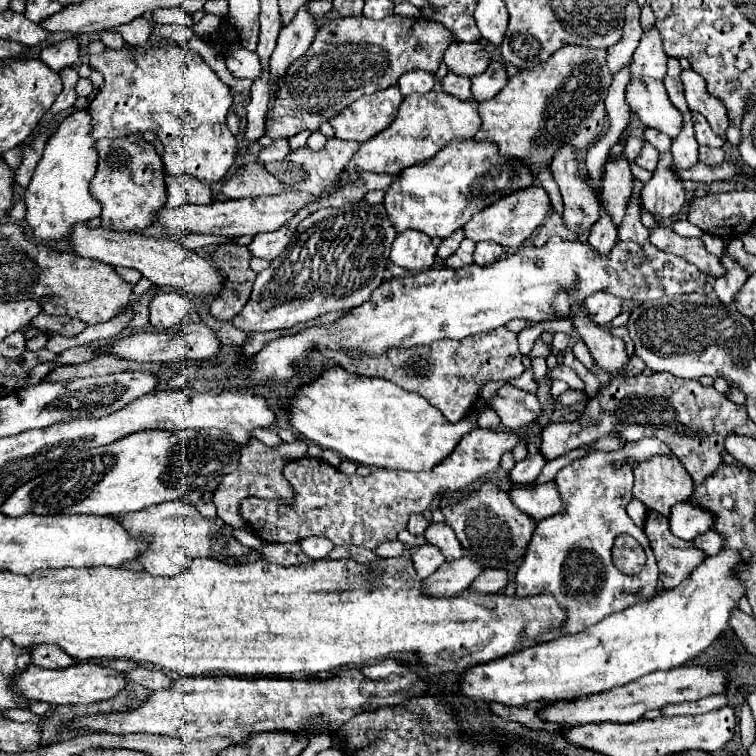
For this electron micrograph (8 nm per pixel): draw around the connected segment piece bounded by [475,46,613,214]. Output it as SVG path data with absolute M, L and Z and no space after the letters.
M563 46L557 50L545 64L537 66L535 70L521 70L517 76L513 76L507 86L499 92L499 96L487 100L479 106L481 116L481 130L475 134L475 140L491 140L501 156L511 156L521 160L525 166L531 168L535 174L535 180L539 186L543 186L551 198L553 212L563 212L563 200L559 196L559 186L555 184L555 178L551 176L551 156L563 146L571 144L575 150L587 150L603 132L607 110L605 110L605 96L607 88L611 86L613 76L607 70L605 64L605 50L601 48L581 48L581 46Z

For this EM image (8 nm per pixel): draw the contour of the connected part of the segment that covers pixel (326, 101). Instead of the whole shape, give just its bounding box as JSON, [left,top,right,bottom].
[267,16,457,140]

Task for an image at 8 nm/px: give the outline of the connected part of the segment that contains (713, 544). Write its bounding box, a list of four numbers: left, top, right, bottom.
[693,530,723,556]

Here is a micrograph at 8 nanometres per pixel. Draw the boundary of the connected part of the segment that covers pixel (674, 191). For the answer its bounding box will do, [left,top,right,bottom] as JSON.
[641,152,685,222]

